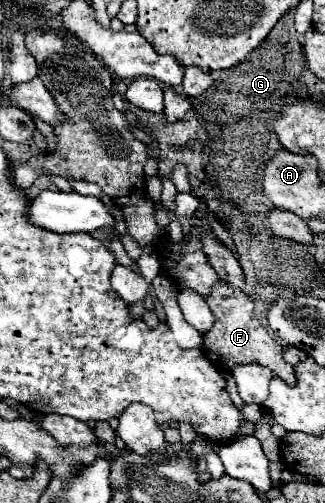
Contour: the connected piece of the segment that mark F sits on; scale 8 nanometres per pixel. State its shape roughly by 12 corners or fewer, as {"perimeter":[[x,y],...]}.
{"perimeter":[[216,282],[202,352],[220,372],[262,364],[288,386],[294,366],[244,292]]}

